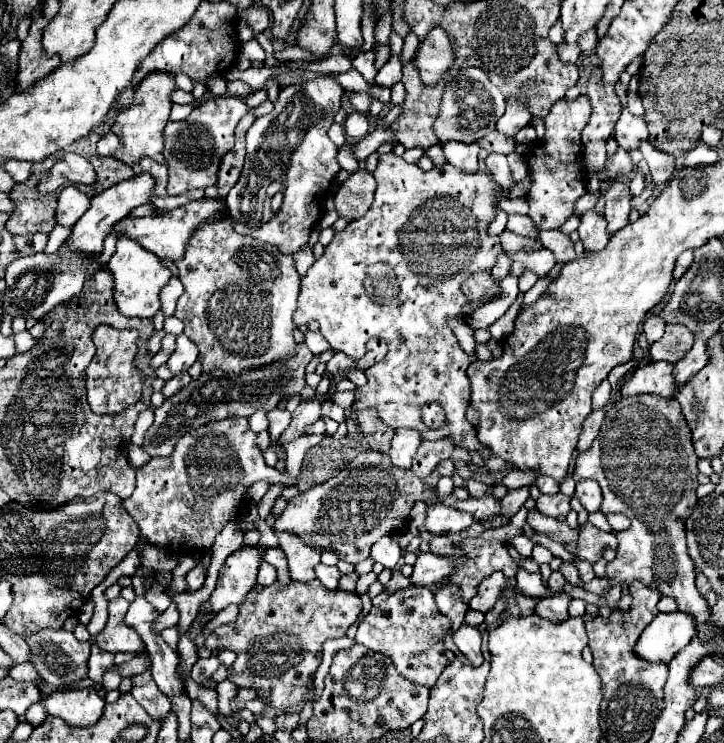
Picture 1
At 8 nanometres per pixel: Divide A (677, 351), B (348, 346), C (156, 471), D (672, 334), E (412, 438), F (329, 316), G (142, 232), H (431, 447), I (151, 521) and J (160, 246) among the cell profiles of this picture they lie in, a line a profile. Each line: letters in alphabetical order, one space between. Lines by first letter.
A D
B F
C I
E
G J
H

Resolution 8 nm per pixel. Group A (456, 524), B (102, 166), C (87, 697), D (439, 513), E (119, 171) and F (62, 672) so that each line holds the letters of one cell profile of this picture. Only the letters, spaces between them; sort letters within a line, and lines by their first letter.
A D
B E
C
F

